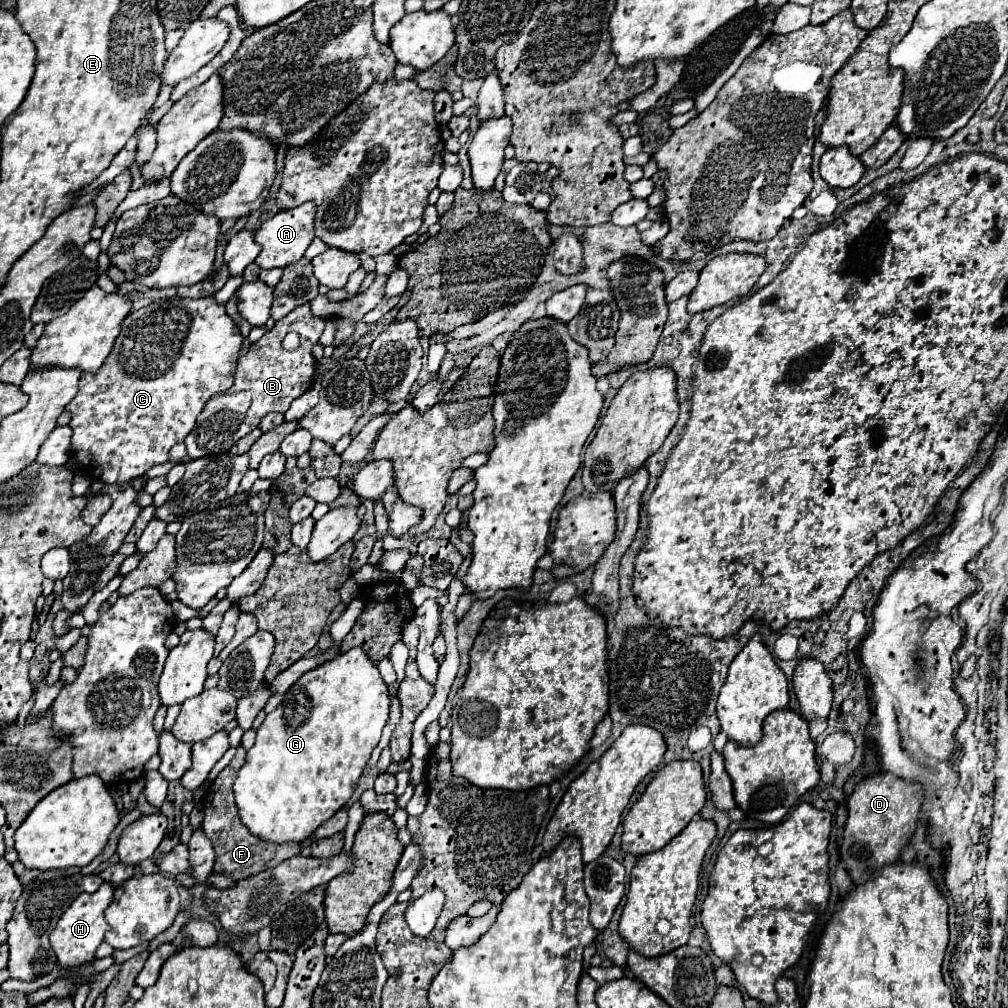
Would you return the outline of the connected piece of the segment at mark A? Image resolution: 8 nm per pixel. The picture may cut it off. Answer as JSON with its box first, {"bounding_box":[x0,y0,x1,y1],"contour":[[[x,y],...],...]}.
{"bounding_box":[255,202,317,268],"contour":[[[305,202],[299,208],[281,210],[273,218],[265,220],[255,234],[257,244],[263,248],[261,254],[255,258],[255,264],[263,266],[263,268],[285,268],[285,266],[297,262],[305,254],[311,240],[315,238],[315,222],[313,222],[315,210],[317,210],[315,202]]]}

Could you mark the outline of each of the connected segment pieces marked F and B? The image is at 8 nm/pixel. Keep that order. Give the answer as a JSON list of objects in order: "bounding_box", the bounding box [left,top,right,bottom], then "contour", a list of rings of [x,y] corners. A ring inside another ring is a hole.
[{"bounding_box":[203,746,301,878],"contour":[[[237,746],[237,754],[235,758],[231,760],[231,764],[219,772],[219,776],[213,780],[211,788],[207,790],[205,794],[205,800],[203,800],[203,812],[205,812],[205,818],[203,818],[203,830],[205,834],[209,834],[213,846],[215,846],[215,854],[217,854],[217,860],[215,860],[215,872],[217,874],[223,874],[223,876],[231,876],[231,878],[249,878],[261,870],[267,870],[271,866],[277,866],[293,856],[299,854],[301,850],[301,844],[293,844],[293,842],[287,842],[287,844],[269,844],[269,842],[263,842],[263,840],[257,840],[239,820],[239,812],[237,812],[237,806],[235,806],[235,798],[233,798],[233,782],[235,782],[235,776],[239,772],[239,768],[243,766],[245,762],[245,750],[243,746]]]},{"bounding_box":[185,304,325,460],"contour":[[[303,304],[297,306],[291,314],[287,314],[283,320],[279,320],[273,326],[273,330],[269,330],[261,340],[251,344],[249,352],[241,356],[237,362],[235,384],[227,392],[213,396],[205,404],[203,412],[197,418],[195,428],[185,438],[189,458],[195,460],[209,454],[229,452],[229,448],[237,440],[241,440],[253,428],[259,426],[265,414],[287,412],[291,402],[311,386],[315,374],[313,346],[319,342],[323,330],[325,330],[325,320],[315,318],[309,310],[309,304]],[[287,332],[297,332],[301,338],[301,344],[299,348],[295,348],[295,352],[285,352],[281,346]]]}]

